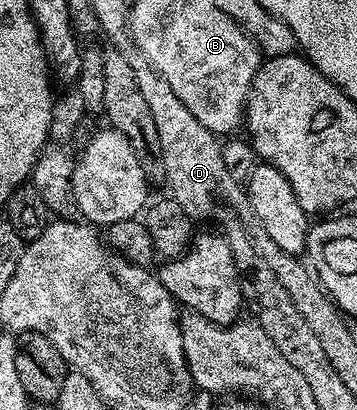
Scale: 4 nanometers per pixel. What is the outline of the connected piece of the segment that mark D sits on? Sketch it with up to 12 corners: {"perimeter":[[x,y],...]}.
{"perimeter":[[132,56],[161,139],[165,185],[193,219],[218,197],[246,210],[220,138]]}

